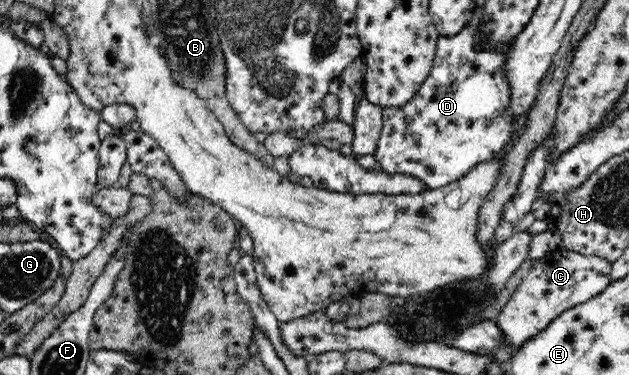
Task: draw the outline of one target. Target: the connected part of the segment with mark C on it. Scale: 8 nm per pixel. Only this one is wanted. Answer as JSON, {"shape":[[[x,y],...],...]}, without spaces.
{"shape":[[[562,249],[537,260],[494,320],[502,330],[506,344],[518,348],[546,329],[564,311],[602,293],[611,282],[610,270],[611,263],[605,259]]]}

